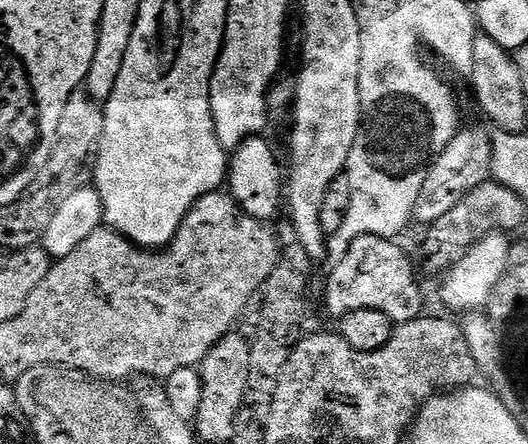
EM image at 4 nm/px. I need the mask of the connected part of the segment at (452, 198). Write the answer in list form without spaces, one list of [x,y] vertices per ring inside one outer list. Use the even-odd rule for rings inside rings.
[[[463,128],[458,131],[457,135],[452,138],[451,144],[436,159],[429,170],[427,180],[424,181],[423,191],[420,192],[419,200],[416,202],[414,214],[418,223],[421,221],[425,226],[432,225],[444,213],[451,212],[467,191],[474,190],[479,184],[490,179],[491,146],[492,139],[479,130]]]

